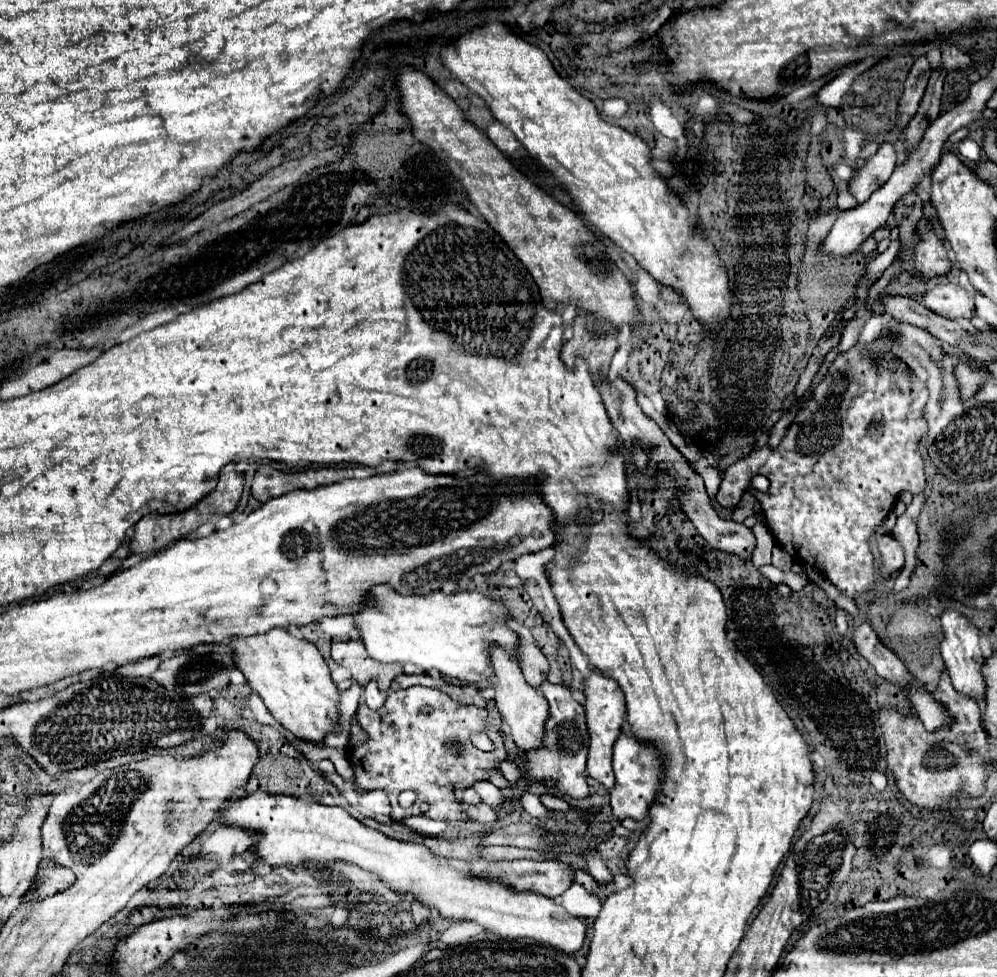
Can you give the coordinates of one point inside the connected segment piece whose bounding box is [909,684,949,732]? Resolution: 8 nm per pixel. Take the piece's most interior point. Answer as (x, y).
(931, 713)

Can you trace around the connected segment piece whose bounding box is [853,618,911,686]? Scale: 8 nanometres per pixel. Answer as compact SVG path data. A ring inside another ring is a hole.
M863 618L853 626L853 644L857 648L857 652L869 662L873 664L875 672L891 682L899 682L901 686L907 686L907 682L911 680L907 668L903 666L903 662L897 658L895 652L891 652L881 638L877 636L873 624Z

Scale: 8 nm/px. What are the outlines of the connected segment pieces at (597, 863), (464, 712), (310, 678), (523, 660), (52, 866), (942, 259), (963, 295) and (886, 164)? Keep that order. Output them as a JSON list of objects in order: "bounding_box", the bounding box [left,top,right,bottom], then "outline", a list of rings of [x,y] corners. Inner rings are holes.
[{"bounding_box":[587,854,613,884],"outline":[[[593,854],[593,858],[589,858],[587,868],[589,868],[589,874],[591,874],[597,882],[601,882],[601,884],[611,884],[611,882],[613,882],[611,870],[609,870],[607,866],[603,866],[603,860],[601,860],[597,854]]]},{"bounding_box":[347,686,507,822],"outline":[[[411,686],[407,690],[395,690],[379,710],[359,704],[355,718],[367,734],[365,742],[347,748],[355,782],[363,790],[385,790],[391,800],[393,820],[397,822],[409,816],[465,820],[459,808],[463,800],[461,792],[473,782],[485,780],[485,770],[499,768],[499,762],[507,760],[501,734],[491,736],[495,744],[493,752],[483,752],[471,744],[471,734],[487,728],[487,712],[483,708],[457,704],[433,688]],[[403,790],[413,790],[419,796],[419,802],[407,810],[397,802]]]},{"bounding_box":[227,628,339,744],"outline":[[[273,628],[257,636],[233,636],[227,646],[231,648],[235,666],[245,674],[253,692],[263,698],[273,718],[285,730],[317,744],[333,730],[337,722],[339,690],[315,644],[295,638],[287,628]]]},{"bounding_box":[517,636,549,688],"outline":[[[519,636],[517,640],[517,662],[523,670],[523,676],[525,680],[537,688],[537,684],[541,684],[541,680],[547,678],[547,670],[549,670],[549,664],[545,660],[545,656],[541,654],[541,650],[527,638]]]},{"bounding_box":[21,860,75,904],"outline":[[[43,860],[39,866],[39,872],[33,880],[35,888],[29,888],[21,896],[21,904],[33,904],[45,900],[45,896],[53,896],[65,888],[69,888],[75,882],[75,874],[71,868],[63,868],[51,860]]]},{"bounding_box":[913,232,951,278],"outline":[[[927,232],[921,238],[921,242],[915,246],[913,272],[931,278],[935,274],[945,274],[949,268],[951,268],[951,260],[943,242],[933,232]]]},{"bounding_box":[923,284,975,318],"outline":[[[935,284],[923,294],[923,304],[945,318],[971,318],[975,314],[973,298],[959,284]]]},{"bounding_box":[849,144,895,204],"outline":[[[881,144],[879,150],[865,160],[861,168],[855,170],[853,178],[849,180],[849,192],[851,196],[863,204],[869,200],[869,196],[889,180],[893,168],[895,168],[895,150],[891,144]]]}]

